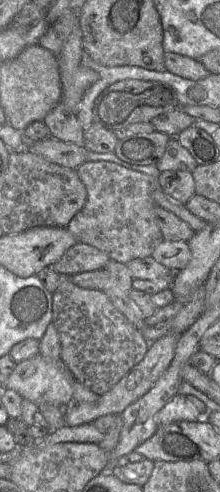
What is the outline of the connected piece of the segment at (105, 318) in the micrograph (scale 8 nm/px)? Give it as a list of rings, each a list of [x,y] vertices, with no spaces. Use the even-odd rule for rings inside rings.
[[[60,274],[59,285],[52,294],[52,323],[61,344],[61,361],[73,378],[101,396],[111,390],[135,365],[145,357],[150,343],[141,332],[114,307],[102,290],[83,289],[71,280],[72,275]]]

